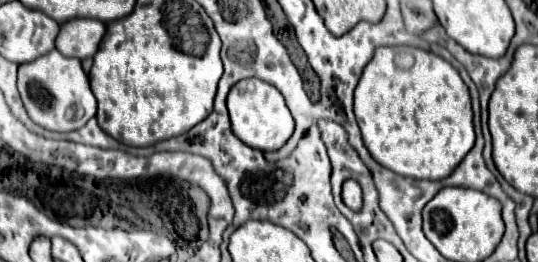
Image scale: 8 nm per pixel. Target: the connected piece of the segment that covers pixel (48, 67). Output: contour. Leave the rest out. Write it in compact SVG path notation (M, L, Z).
M56 49L18 67L18 91L30 119L50 131L76 131L96 115L96 97L80 61L64 57Z

